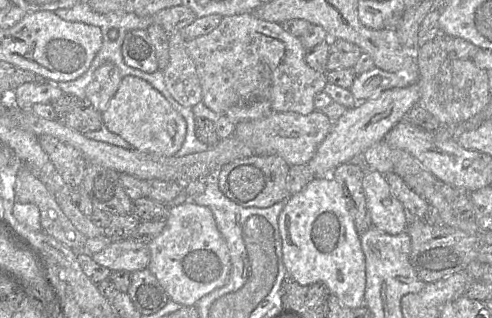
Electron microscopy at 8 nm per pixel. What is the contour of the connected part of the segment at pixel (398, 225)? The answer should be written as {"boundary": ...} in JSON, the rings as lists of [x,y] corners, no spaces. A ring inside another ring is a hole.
{"boundary":[[[366,169],[362,187],[372,226],[389,235],[398,235],[406,231],[406,208],[394,196],[384,175],[378,171]]]}

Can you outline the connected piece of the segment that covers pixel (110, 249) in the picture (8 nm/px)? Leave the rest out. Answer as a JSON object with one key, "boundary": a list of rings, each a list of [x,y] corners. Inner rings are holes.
{"boundary":[[[134,239],[110,241],[107,247],[91,256],[96,263],[111,271],[130,273],[147,268],[151,257],[148,243]]]}

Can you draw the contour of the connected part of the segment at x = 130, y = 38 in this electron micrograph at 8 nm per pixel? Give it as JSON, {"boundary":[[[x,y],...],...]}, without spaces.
{"boundary":[[[146,30],[128,31],[123,39],[122,56],[126,65],[146,73],[158,70],[154,46]]]}

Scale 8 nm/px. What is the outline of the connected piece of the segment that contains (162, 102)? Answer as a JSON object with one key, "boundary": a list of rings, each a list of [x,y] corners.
{"boundary":[[[135,76],[122,78],[118,90],[101,115],[107,129],[143,152],[174,156],[185,140],[187,124],[183,116],[158,90]]]}

